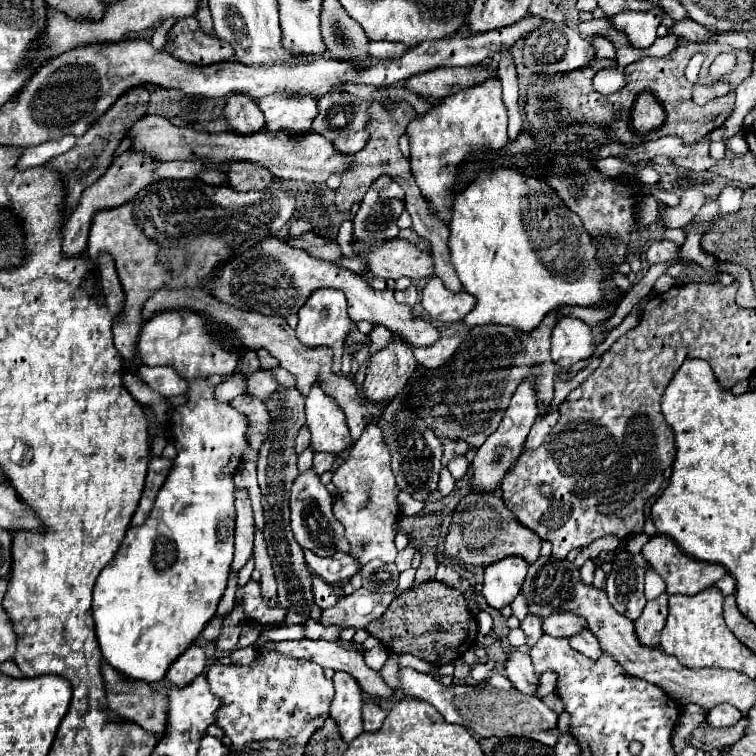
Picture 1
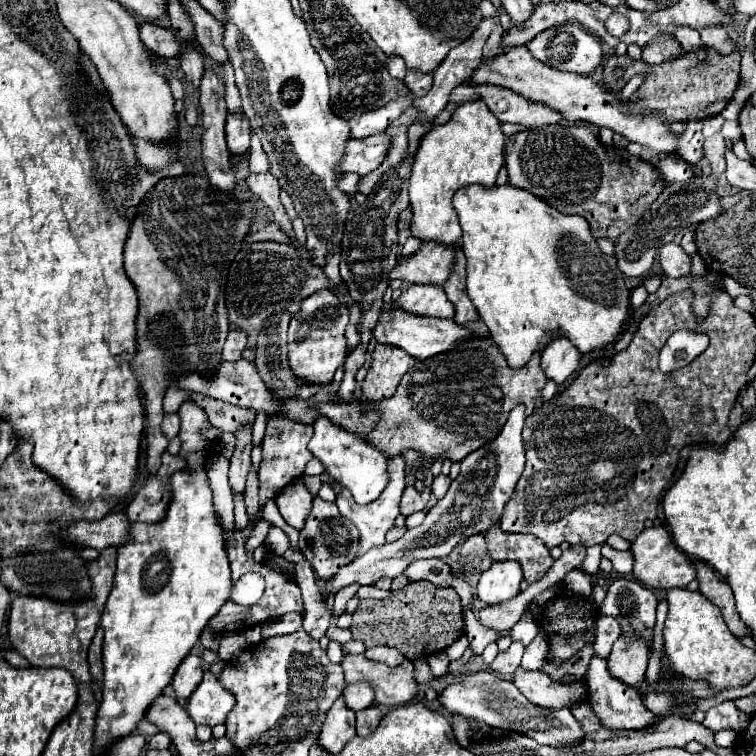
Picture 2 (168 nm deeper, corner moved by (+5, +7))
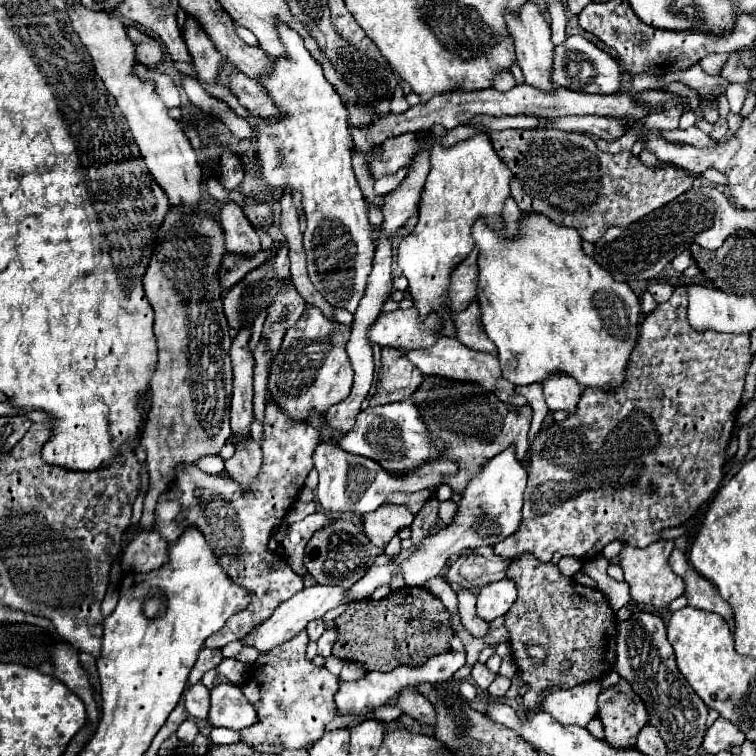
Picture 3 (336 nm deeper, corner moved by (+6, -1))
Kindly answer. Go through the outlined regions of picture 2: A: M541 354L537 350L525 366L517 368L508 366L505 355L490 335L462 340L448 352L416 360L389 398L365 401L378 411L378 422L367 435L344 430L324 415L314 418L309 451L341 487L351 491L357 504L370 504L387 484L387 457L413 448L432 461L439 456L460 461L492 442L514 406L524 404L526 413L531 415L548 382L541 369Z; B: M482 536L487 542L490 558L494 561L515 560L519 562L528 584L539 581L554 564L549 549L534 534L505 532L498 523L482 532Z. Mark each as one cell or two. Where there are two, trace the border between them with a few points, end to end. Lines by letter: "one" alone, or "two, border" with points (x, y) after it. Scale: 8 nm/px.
A: two, border (359, 437), (373, 446), (387, 456)
B: one

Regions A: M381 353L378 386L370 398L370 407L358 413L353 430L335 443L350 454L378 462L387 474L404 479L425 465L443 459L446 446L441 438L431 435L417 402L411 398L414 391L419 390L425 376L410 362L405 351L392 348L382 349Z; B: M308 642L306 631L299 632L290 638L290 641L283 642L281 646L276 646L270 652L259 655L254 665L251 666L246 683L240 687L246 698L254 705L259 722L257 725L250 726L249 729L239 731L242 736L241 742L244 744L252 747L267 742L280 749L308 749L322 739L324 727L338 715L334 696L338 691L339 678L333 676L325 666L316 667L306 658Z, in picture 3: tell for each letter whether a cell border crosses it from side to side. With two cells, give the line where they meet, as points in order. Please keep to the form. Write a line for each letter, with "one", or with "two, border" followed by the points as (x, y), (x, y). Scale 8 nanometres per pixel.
A: two, border (410, 398), (406, 397), (400, 401), (390, 401), (370, 407)
B: one

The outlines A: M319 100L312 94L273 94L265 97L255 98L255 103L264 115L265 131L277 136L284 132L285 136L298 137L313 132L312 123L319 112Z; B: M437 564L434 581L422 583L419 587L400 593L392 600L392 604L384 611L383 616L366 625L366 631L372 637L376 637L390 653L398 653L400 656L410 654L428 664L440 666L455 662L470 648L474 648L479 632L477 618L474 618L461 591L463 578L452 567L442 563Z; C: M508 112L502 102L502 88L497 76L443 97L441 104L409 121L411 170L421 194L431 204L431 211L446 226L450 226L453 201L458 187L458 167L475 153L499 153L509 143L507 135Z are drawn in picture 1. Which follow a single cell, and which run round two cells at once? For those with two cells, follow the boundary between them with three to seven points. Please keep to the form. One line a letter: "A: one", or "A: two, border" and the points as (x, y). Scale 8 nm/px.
A: one
B: two, border (435, 580), (448, 585), (460, 590)
C: one

